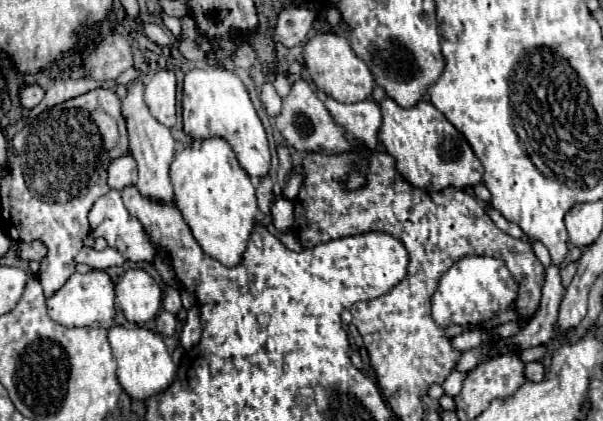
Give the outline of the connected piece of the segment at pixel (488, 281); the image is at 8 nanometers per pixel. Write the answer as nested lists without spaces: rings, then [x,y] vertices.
[[[467,255],[455,261],[439,279],[439,285],[431,297],[431,317],[445,329],[449,325],[481,325],[495,315],[507,311],[517,299],[519,285],[511,279],[511,273],[499,257]]]

